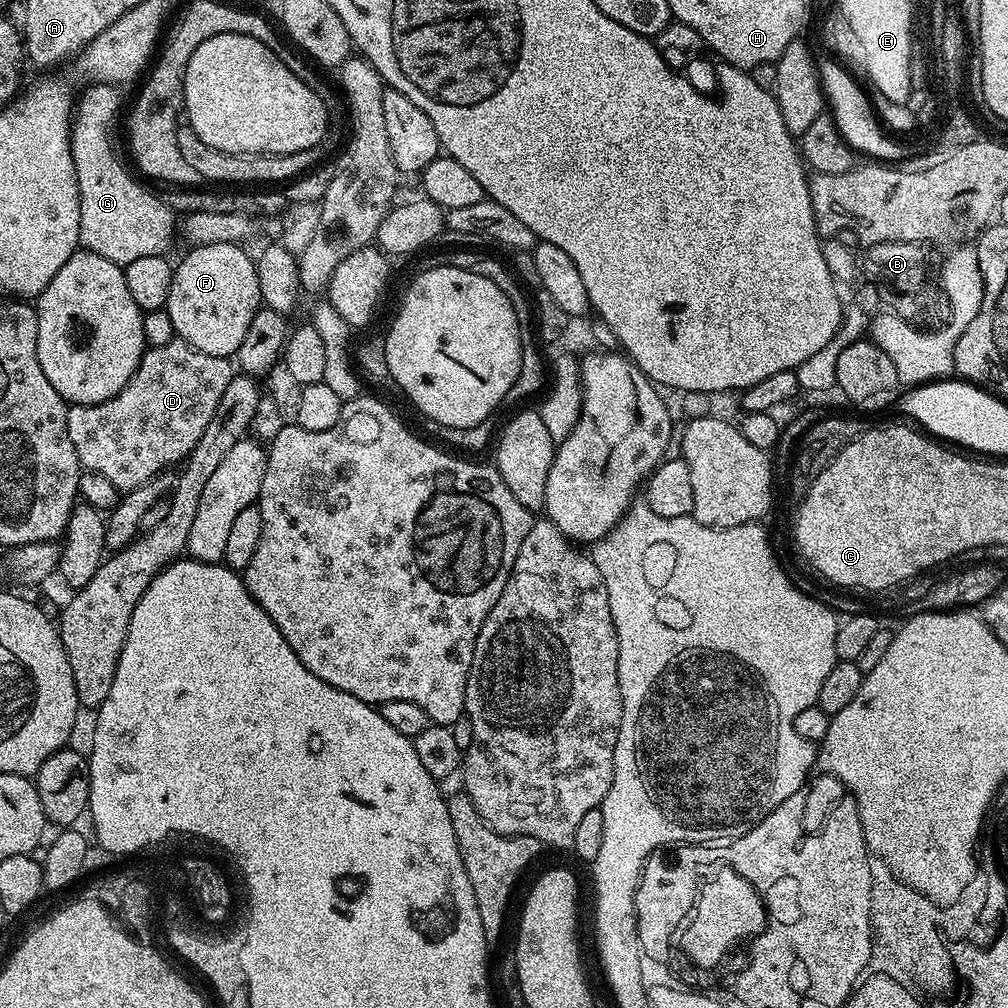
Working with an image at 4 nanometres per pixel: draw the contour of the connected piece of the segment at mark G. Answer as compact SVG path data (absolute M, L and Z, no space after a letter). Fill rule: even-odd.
M93 83L84 93L79 93L78 99L74 104L74 115L72 118L72 153L74 154L74 170L78 178L78 190L80 191L80 244L85 249L94 254L98 254L102 258L106 258L110 262L118 265L126 265L136 261L138 258L150 258L151 256L165 255L172 244L172 239L178 236L178 220L172 211L161 202L159 195L155 191L151 192L148 188L143 188L130 173L124 169L124 164L120 161L120 156L116 153L116 148L112 145L112 131L116 128L116 119L120 116L120 91L121 89L114 84L97 84Z

